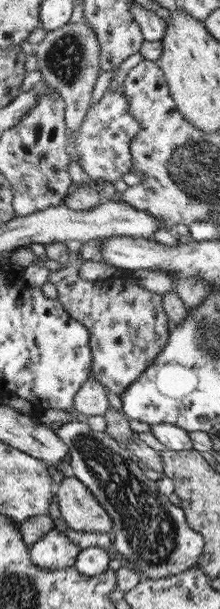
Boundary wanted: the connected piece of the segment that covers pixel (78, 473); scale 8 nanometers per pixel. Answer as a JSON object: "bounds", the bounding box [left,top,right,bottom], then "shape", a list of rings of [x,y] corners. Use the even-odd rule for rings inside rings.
{"bounds":[56,421,203,579],"shape":[[[77,421],[63,423],[56,436],[67,448],[68,472],[91,491],[111,519],[113,555],[131,561],[149,579],[166,579],[196,567],[203,550],[203,537],[188,527],[180,508],[171,505],[166,496],[160,495],[157,484],[146,479],[123,444]]]}

